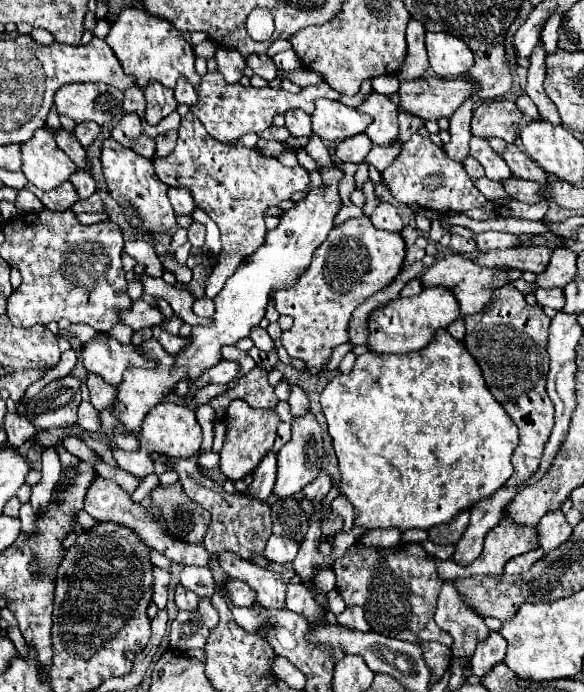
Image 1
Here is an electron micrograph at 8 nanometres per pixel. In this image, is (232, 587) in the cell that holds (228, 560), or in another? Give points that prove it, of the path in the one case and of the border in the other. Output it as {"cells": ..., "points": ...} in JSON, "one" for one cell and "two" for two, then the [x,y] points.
{"cells":"two","points":[[230,579],[242,580],[243,582],[249,584],[251,588],[253,588],[254,593],[257,593],[254,605]]}

